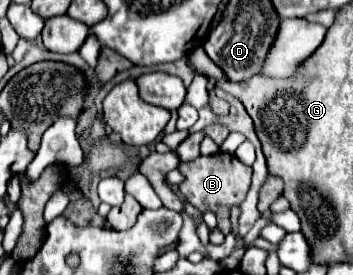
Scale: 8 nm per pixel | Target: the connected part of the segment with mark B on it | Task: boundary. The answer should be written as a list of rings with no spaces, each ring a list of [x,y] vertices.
[[[217,153],[217,155],[211,155],[211,157],[197,157],[191,163],[181,163],[179,171],[185,177],[183,183],[179,185],[179,191],[183,193],[183,197],[191,205],[195,205],[202,214],[207,209],[215,211],[215,215],[217,215],[217,227],[223,231],[223,235],[229,235],[233,231],[231,217],[229,217],[231,207],[239,205],[245,199],[245,195],[249,191],[249,185],[251,185],[251,173],[253,173],[253,169],[247,167],[247,165],[243,165],[235,155]]]

